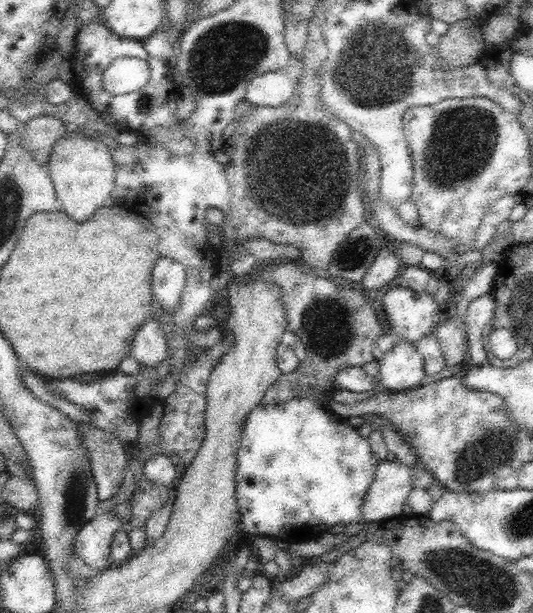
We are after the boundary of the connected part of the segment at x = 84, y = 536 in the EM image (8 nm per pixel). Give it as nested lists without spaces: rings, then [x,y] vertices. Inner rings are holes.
[[[111,510],[105,514],[100,512],[88,523],[85,523],[82,529],[76,533],[73,541],[73,551],[90,567],[97,570],[106,569],[111,566],[109,563],[109,553],[113,537],[118,530],[124,528],[125,526],[122,521],[115,514],[112,514]]]

